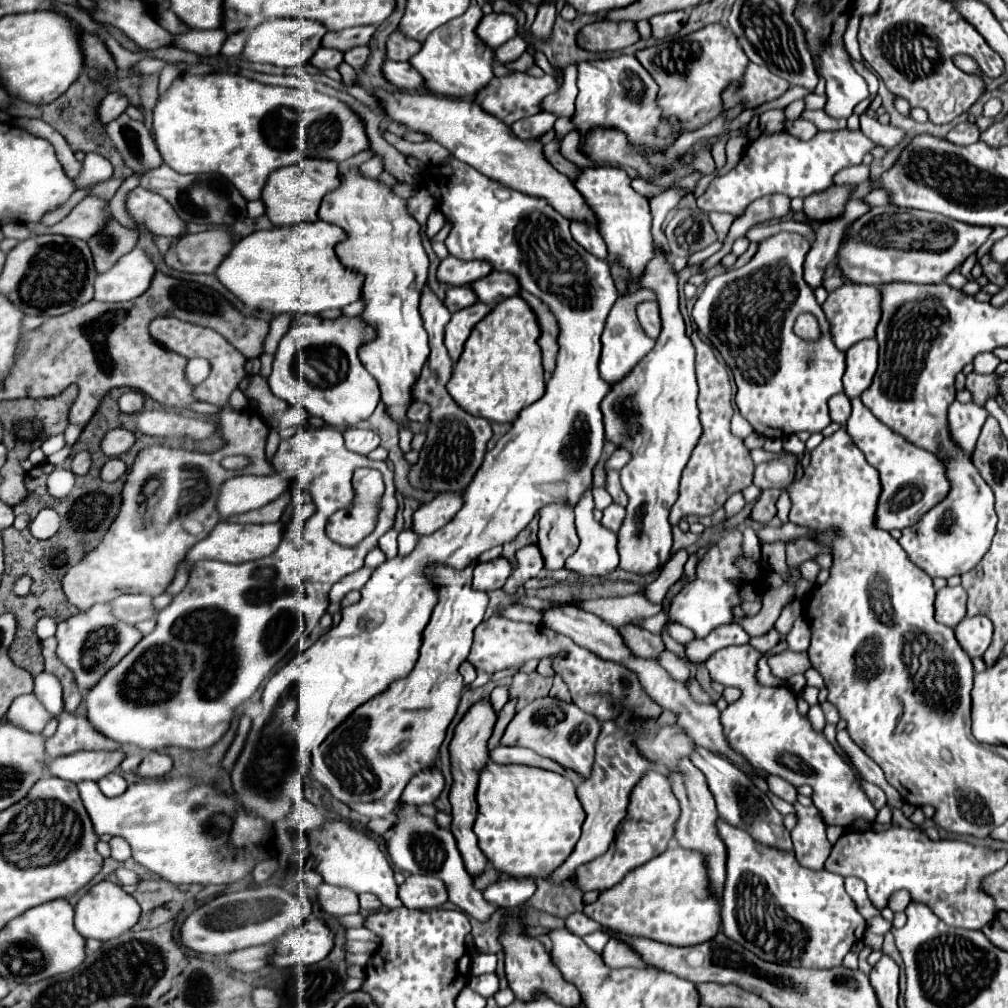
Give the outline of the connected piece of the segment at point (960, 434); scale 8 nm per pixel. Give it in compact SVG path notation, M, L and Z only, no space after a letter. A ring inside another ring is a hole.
M954 401L948 407L948 433L956 447L960 447L968 457L972 455L980 429L986 421L988 413L982 407L974 407L974 403L958 403Z

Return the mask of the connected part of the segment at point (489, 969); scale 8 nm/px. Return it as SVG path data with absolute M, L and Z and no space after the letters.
M478 955L472 959L472 975L480 975L480 973L496 973L496 965L498 959L496 955Z

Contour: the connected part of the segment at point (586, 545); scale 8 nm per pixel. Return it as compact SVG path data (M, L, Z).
M587 490L574 508L574 523L576 533L580 537L580 547L576 549L574 555L568 557L566 567L578 571L580 575L600 575L600 577L604 577L618 565L618 551L616 551L618 537L614 535L614 531L606 529L604 525L594 519L592 506L595 506L592 493Z

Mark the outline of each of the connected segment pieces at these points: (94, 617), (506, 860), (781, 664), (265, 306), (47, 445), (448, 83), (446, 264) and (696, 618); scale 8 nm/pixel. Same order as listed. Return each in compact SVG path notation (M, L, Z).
M98 603L88 611L82 611L60 623L56 639L58 639L56 653L60 661L74 673L80 691L86 693L90 691L90 687L94 687L94 683L98 683L98 679L102 679L102 675L106 675L106 671L110 671L110 667L114 667L122 657L126 657L136 647L136 643L140 643L142 633L136 627L118 621L110 613L110 605Z
M488 763L476 791L478 817L474 833L492 867L510 877L548 877L574 851L584 823L576 787L566 775L528 767Z
M782 651L778 655L768 657L768 665L772 667L772 673L780 679L790 679L792 675L804 673L810 667L808 655L806 653L796 653L796 651Z
M316 221L294 227L276 227L254 231L240 239L218 265L214 275L248 309L280 313L310 313L324 309L342 309L360 299L362 275L348 271L334 255L334 245L342 241L344 231L336 225Z
M54 435L54 437L50 437L50 439L46 439L46 441L42 443L42 451L44 451L46 455L56 453L56 451L60 451L62 447L64 447L64 435Z
M470 5L464 15L458 19L452 19L450 23L444 23L440 29L432 31L422 45L422 49L410 57L410 65L418 69L418 73L424 77L422 89L446 97L472 97L478 89L486 87L492 73L492 59L494 51L490 47L484 47L482 41L474 35L474 27L482 19L482 9L478 5Z
M446 257L440 263L436 277L440 283L448 287L468 287L470 283L488 275L490 271L492 267L486 261L460 261L454 257Z
M738 529L724 531L720 541L704 555L704 559L698 563L698 577L694 583L686 585L670 605L670 617L676 623L682 623L690 627L698 639L706 637L714 627L732 623L732 607L740 605L738 591L734 587L734 579L742 579L740 571L734 567L734 559L740 557L740 545L742 545L742 533Z

